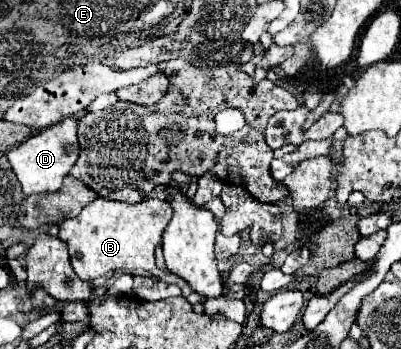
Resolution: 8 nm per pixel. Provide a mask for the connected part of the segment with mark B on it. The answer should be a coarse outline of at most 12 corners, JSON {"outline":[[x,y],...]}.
{"outline":[[97,198],[61,224],[81,280],[151,272],[167,200]]}

